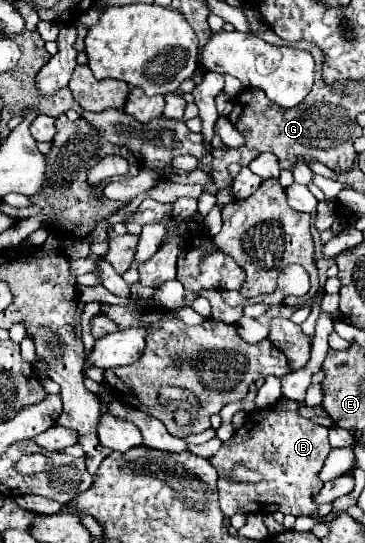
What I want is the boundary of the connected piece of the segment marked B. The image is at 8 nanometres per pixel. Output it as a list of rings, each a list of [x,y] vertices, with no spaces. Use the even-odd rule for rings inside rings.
[[[286,397],[277,401],[276,407],[262,411],[254,411],[247,416],[246,423],[226,441],[220,451],[210,459],[210,463],[218,471],[218,493],[220,493],[220,509],[224,517],[232,517],[234,513],[290,513],[294,517],[312,515],[316,511],[316,503],[312,503],[312,495],[320,491],[322,481],[318,479],[318,471],[324,465],[324,459],[330,453],[328,429],[310,423],[300,417],[298,405]],[[280,451],[280,469],[266,469],[266,455]],[[236,465],[244,465],[252,471],[262,473],[262,481],[258,483],[240,483],[232,481],[230,471]]]

